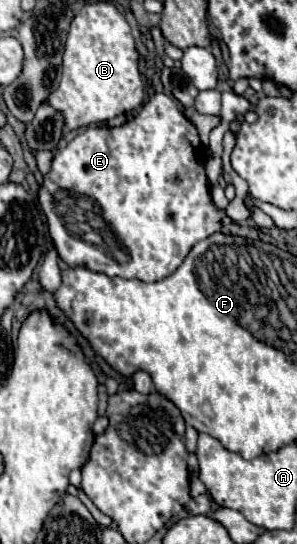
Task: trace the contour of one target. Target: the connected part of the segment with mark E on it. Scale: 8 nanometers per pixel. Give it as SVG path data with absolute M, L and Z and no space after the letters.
M165 93L153 95L141 111L119 127L89 125L63 149L57 149L51 169L43 175L39 203L59 257L69 265L87 265L109 277L159 281L171 275L189 249L219 231L225 209L217 209L205 175L205 153L193 123Z

